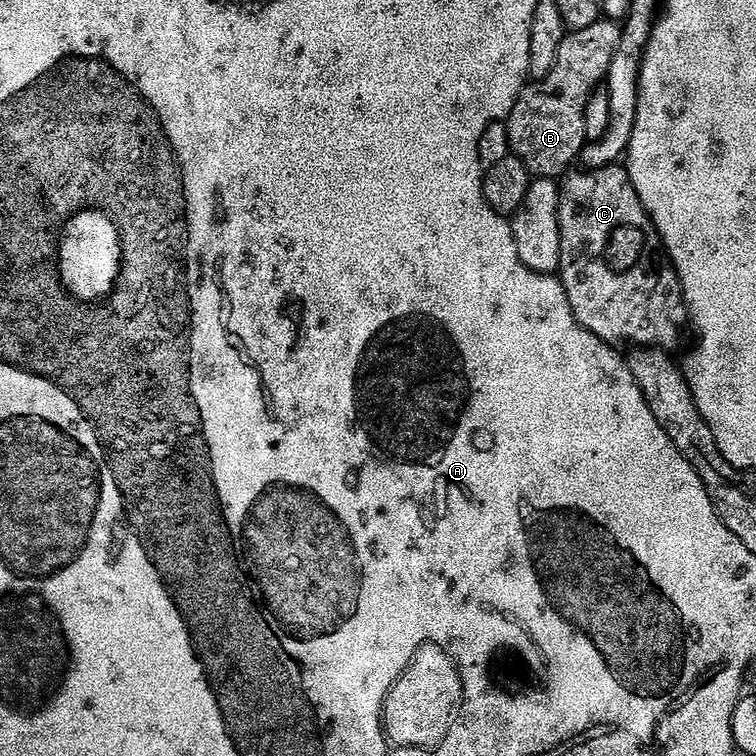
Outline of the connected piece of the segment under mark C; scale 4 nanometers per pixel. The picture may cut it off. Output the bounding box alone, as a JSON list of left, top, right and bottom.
[560,166,690,350]

